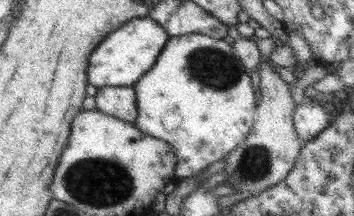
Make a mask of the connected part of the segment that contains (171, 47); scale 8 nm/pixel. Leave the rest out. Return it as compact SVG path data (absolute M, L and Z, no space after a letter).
M194 33L169 37L168 40L166 40L166 44L161 48L160 54L156 57L154 64L152 64L152 68L149 68L146 74L140 76L131 87L134 89L134 99L136 99L136 118L134 118L132 124L134 124L134 127L137 129L140 129L140 132L148 134L148 136L154 136L154 138L158 138L158 140L164 140L164 142L168 144L168 147L176 157L176 166L174 166L173 174L175 181L194 177L198 175L201 170L205 170L207 166L210 166L212 162L222 160L222 158L226 157L234 148L237 148L238 144L244 142L245 136L248 136L248 132L250 132L250 128L254 122L256 103L250 78L240 60L238 60L238 57L232 52L232 47L222 39L216 40L211 36Z

